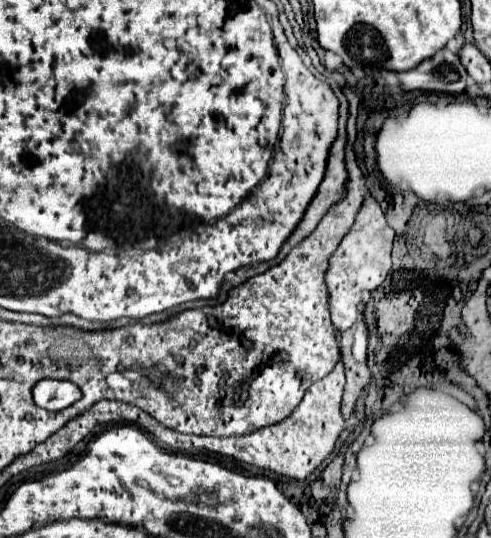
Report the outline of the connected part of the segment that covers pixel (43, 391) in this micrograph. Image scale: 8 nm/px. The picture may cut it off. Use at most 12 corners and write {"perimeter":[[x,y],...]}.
{"perimeter":[[41,379],[33,399],[47,411],[61,411],[83,397],[71,381]]}

